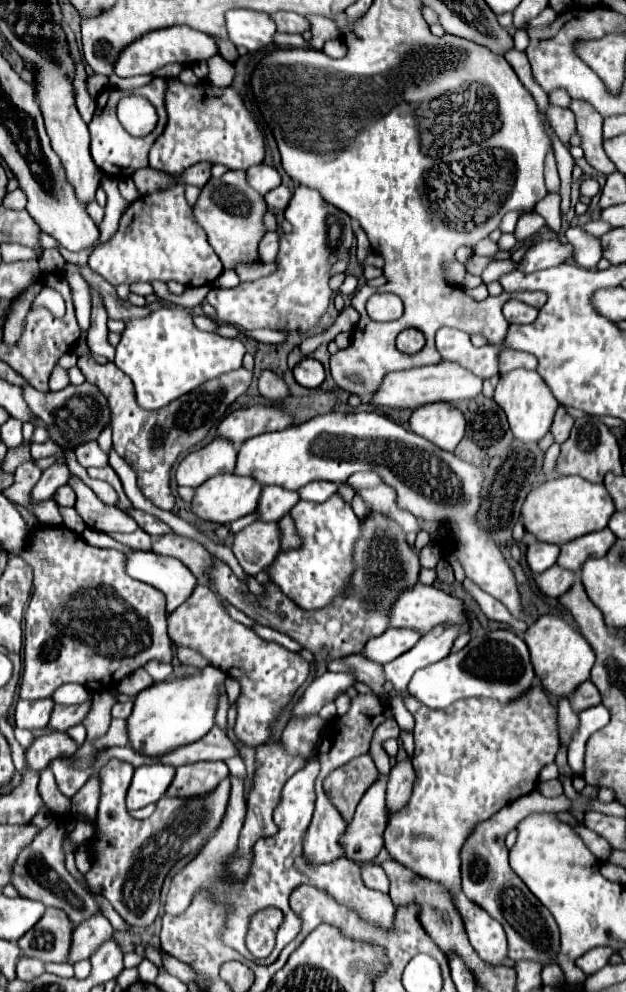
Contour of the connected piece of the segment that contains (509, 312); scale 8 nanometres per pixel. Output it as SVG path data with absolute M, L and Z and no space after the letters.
M510 300L504 304L504 316L510 324L528 324L536 318L538 310L520 302L520 300Z

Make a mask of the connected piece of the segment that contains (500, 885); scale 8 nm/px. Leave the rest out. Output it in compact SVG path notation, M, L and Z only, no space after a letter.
M530 792L516 802L508 804L492 818L476 824L472 834L466 838L460 858L462 858L462 890L464 894L482 906L492 918L496 918L506 936L508 936L508 954L514 962L532 960L540 964L556 964L556 956L560 952L560 934L558 924L550 910L546 910L536 896L526 888L526 884L512 872L508 864L508 848L504 844L506 834L518 826L522 818L534 812L566 812L572 806L572 800L562 794L556 798L546 798L540 792Z

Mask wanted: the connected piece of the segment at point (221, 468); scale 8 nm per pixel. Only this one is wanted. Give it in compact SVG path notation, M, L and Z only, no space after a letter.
M214 438L208 446L188 454L178 470L176 470L176 482L178 486L192 486L198 488L208 478L224 472L234 472L238 450L236 446L226 438Z

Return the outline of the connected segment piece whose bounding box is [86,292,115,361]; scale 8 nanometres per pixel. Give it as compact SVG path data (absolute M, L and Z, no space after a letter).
M92 292L92 326L88 330L88 348L92 354L106 357L113 361L115 357L115 347L108 342L108 326L106 326L106 310L102 300L98 298L96 292Z

